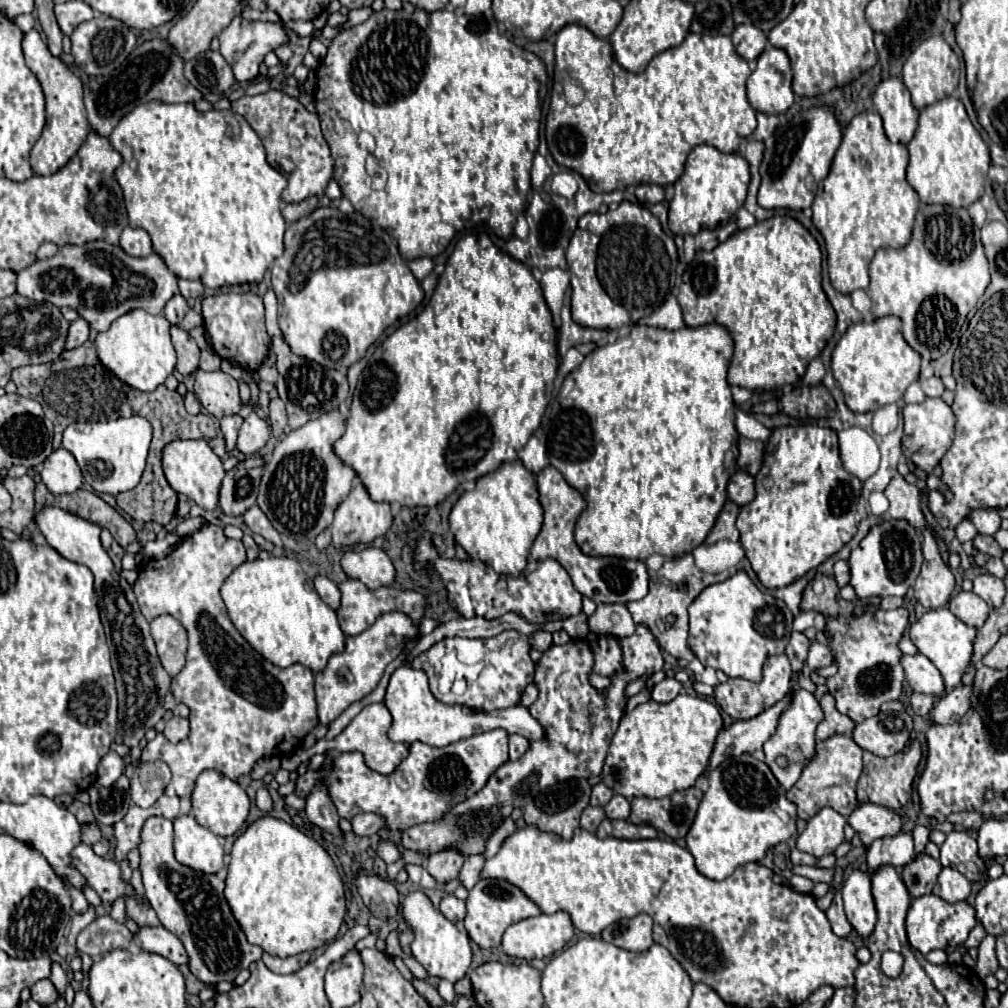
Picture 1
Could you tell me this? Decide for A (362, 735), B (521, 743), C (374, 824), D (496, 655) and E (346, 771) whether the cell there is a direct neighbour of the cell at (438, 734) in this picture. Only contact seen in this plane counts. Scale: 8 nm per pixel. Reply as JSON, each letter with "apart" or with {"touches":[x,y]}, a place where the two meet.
{"A":{"touches":[391,725]},"B":{"touches":[520,735]},"C":"apart","D":{"touches":[428,683]},"E":{"touches":[437,746]}}

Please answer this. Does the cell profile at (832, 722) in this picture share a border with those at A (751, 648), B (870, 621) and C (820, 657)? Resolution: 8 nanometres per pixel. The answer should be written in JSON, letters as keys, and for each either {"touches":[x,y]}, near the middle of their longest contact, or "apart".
{"A":"apart","B":{"touches":[839,711]},"C":"apart"}

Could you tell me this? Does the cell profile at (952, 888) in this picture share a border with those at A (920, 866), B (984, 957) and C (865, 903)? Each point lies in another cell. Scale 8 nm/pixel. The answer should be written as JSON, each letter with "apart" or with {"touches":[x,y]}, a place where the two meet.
{"A":{"touches":[936,880]},"B":"apart","C":"apart"}

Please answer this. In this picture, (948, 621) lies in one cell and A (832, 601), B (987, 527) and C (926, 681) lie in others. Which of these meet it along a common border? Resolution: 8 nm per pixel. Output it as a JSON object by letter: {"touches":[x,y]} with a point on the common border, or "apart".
{"A":"apart","B":"apart","C":{"touches":[936,667]}}

